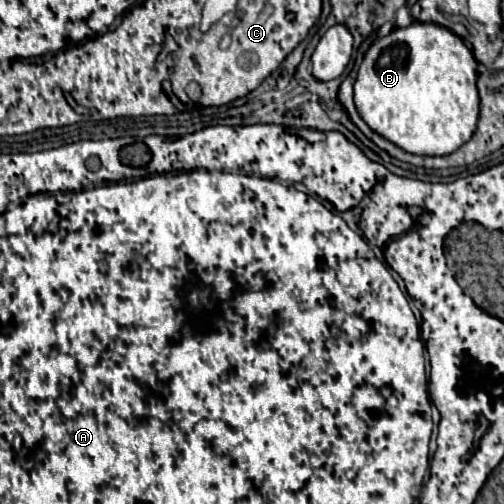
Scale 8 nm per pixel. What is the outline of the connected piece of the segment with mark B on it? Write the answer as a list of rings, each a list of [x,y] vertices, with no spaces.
[[[414,22],[406,28],[394,28],[390,34],[382,36],[380,40],[376,40],[364,54],[364,60],[358,68],[358,76],[354,82],[354,106],[360,114],[360,118],[380,136],[384,136],[386,140],[390,140],[392,144],[400,146],[404,152],[410,154],[420,154],[420,156],[444,156],[444,154],[452,154],[452,150],[458,150],[460,146],[464,146],[464,142],[468,142],[468,138],[472,138],[472,134],[476,132],[476,122],[480,116],[480,96],[478,96],[478,86],[476,86],[476,78],[478,78],[478,62],[472,56],[470,48],[462,42],[460,36],[456,36],[454,32],[450,32],[444,26],[432,24],[432,22]]]

